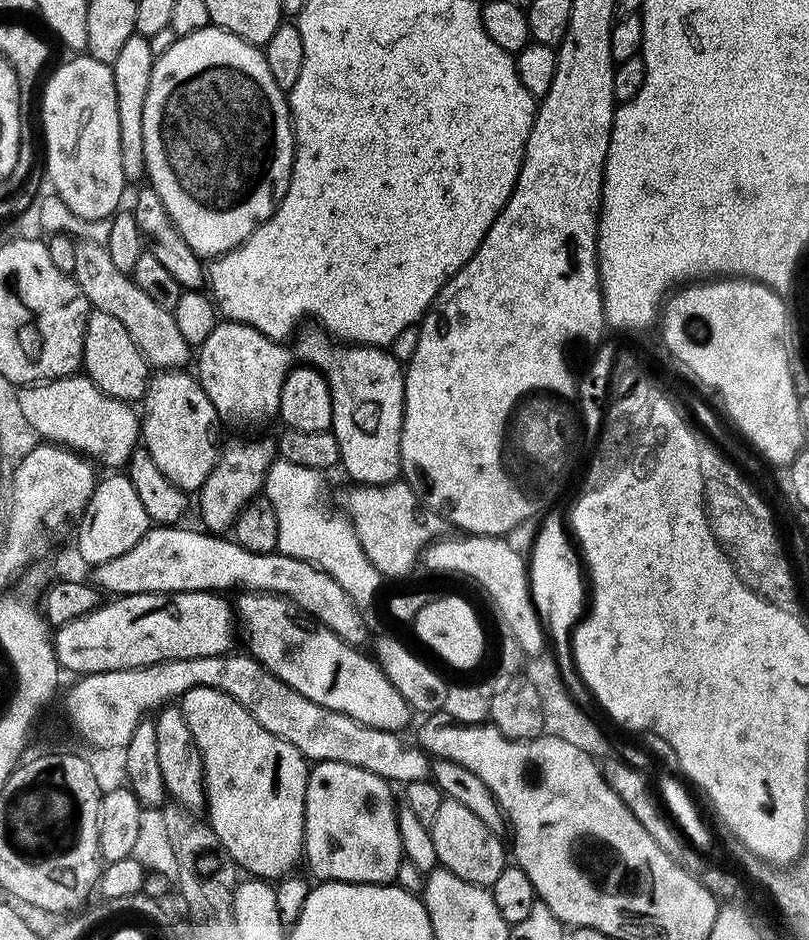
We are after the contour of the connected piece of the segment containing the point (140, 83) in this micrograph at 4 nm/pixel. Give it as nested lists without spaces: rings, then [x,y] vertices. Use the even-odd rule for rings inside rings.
[[[134,35],[122,46],[118,58],[111,65],[114,89],[117,94],[119,137],[122,148],[122,170],[128,182],[144,180],[144,139],[142,138],[142,110],[146,110],[146,90],[150,90],[150,74],[154,70],[156,57],[151,53],[150,40],[146,36]]]

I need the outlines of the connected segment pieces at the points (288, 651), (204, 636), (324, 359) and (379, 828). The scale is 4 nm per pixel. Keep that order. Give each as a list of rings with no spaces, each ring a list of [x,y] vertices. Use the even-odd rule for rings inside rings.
[[[249,591],[241,596],[238,620],[248,631],[247,651],[258,663],[318,706],[348,715],[366,727],[403,733],[410,717],[408,703],[371,655],[363,656],[359,647],[346,643],[285,596]]]
[[[186,591],[186,592],[147,592],[146,594],[132,594],[126,596],[115,597],[110,600],[106,606],[92,609],[87,615],[80,616],[76,620],[70,621],[68,624],[61,625],[54,634],[53,648],[56,652],[56,660],[59,661],[61,667],[65,671],[76,672],[75,675],[83,676],[104,671],[118,671],[122,669],[142,668],[150,666],[158,662],[176,659],[195,659],[197,657],[212,657],[225,655],[232,647],[234,642],[234,626],[236,627],[236,616],[232,607],[224,600],[223,595],[214,592],[204,591]]]
[[[311,326],[304,333],[301,331],[295,337],[296,340],[296,356],[297,361],[303,362],[305,365],[314,367],[320,371],[328,380],[330,386],[330,394],[332,395],[332,426],[331,431],[338,438],[338,446],[342,449],[340,453],[340,464],[345,468],[350,475],[353,476],[353,481],[356,484],[367,484],[369,486],[383,486],[391,484],[401,479],[400,471],[400,435],[402,434],[402,426],[404,425],[404,374],[405,369],[402,367],[401,361],[392,357],[391,351],[383,348],[370,348],[367,346],[341,346],[327,332],[319,327]]]
[[[322,761],[313,763],[306,782],[306,810],[304,811],[304,854],[308,868],[320,882],[337,884],[378,884],[388,886],[395,881],[398,866],[404,858],[402,838],[398,830],[398,800],[392,797],[393,785],[358,766],[346,762]]]

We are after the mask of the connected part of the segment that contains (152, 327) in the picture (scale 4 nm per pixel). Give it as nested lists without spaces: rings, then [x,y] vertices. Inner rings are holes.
[[[81,240],[74,250],[75,267],[72,275],[75,276],[82,294],[86,294],[89,305],[102,314],[111,314],[118,318],[122,326],[126,326],[126,334],[134,338],[138,350],[156,370],[180,370],[190,360],[190,345],[186,338],[178,331],[178,322],[174,322],[172,310],[158,306],[154,298],[149,298],[132,280],[131,275],[118,266],[110,258],[107,247],[95,245],[94,242]]]

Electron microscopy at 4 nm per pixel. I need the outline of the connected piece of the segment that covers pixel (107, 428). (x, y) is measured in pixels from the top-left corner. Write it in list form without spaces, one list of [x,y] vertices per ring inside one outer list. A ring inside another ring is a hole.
[[[77,374],[74,376],[63,376],[61,380],[45,380],[31,386],[19,389],[19,397],[22,408],[21,421],[29,424],[34,431],[40,435],[39,439],[51,442],[73,452],[79,452],[81,456],[95,462],[97,465],[105,464],[108,470],[120,470],[127,465],[128,459],[132,457],[142,440],[142,420],[131,403],[116,400],[108,396],[87,375]]]

